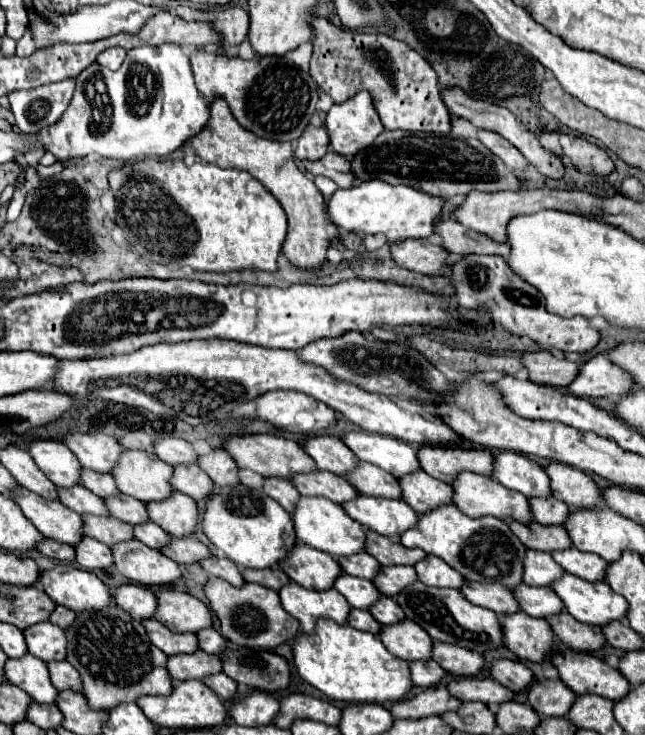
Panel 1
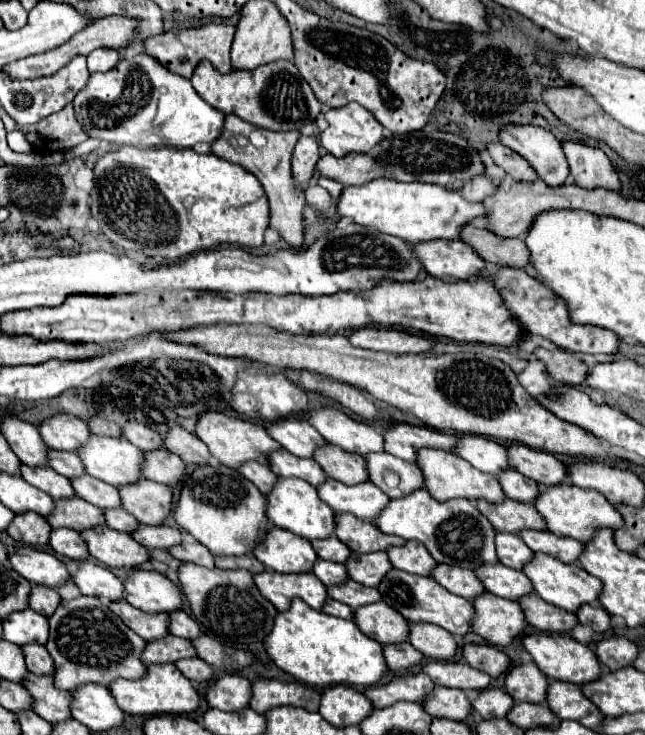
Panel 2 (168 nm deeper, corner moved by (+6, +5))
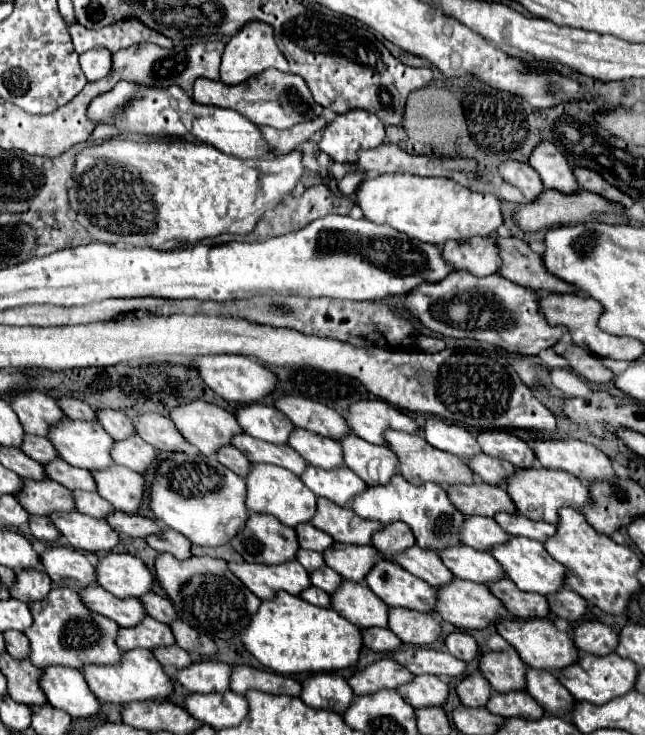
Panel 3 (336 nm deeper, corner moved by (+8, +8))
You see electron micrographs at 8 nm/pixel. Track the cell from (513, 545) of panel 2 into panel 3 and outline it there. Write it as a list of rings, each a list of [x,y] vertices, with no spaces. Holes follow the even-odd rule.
[[[465,516],[465,526],[461,526],[461,542],[481,552],[487,552],[491,546],[501,544],[507,538],[505,530],[487,516]]]

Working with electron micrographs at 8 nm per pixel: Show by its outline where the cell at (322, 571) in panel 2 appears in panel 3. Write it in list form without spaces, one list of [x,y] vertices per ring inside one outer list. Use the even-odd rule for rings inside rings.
[[[299,550],[299,552],[297,552],[297,560],[299,560],[299,564],[305,566],[307,572],[325,566],[323,556],[321,556],[319,552],[313,552],[313,550],[311,550],[311,552],[309,552],[309,550]]]

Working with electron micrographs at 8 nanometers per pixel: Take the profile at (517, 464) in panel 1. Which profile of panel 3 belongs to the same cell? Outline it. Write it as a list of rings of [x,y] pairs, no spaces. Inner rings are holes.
[[[429,416],[421,424],[421,434],[431,446],[455,454],[459,458],[471,458],[481,452],[475,436],[467,428],[457,426],[453,422],[445,422],[435,416]]]

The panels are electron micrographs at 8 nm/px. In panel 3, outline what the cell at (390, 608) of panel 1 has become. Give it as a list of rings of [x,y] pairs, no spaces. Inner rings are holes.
[[[327,566],[321,568],[321,570],[313,570],[313,572],[309,572],[309,580],[311,580],[313,586],[325,590],[327,594],[331,594],[331,592],[343,582],[343,578],[341,578],[335,570],[331,570],[331,568],[327,568]]]

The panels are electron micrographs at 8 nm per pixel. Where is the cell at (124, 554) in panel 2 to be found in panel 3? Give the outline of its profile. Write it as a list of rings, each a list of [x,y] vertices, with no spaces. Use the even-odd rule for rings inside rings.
[[[57,512],[49,520],[59,534],[75,550],[85,552],[111,552],[119,544],[119,534],[105,522],[81,512]]]

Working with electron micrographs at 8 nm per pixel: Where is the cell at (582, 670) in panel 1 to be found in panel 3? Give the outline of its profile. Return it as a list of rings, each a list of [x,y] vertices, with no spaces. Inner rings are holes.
[[[533,618],[533,620],[499,620],[495,622],[497,632],[517,650],[521,660],[529,664],[531,668],[539,670],[561,670],[563,666],[573,664],[577,660],[579,652],[567,632],[561,632],[553,626],[547,618]]]

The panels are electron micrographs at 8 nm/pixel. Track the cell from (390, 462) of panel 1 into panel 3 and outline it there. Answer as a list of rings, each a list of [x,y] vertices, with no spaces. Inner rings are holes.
[[[283,396],[275,400],[275,408],[281,410],[297,428],[305,428],[333,440],[339,440],[343,434],[349,432],[341,414],[309,398]]]

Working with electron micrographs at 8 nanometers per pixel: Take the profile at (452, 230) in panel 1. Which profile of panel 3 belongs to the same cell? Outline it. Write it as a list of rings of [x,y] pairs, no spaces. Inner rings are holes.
[[[499,238],[499,250],[503,260],[499,274],[503,278],[539,292],[553,292],[553,294],[577,292],[575,286],[569,286],[565,280],[549,274],[545,270],[543,258],[535,254],[527,246],[527,242],[519,238]]]

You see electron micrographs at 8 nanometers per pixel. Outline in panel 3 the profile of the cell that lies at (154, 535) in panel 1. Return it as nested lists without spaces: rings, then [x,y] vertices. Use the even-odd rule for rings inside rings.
[[[73,490],[71,494],[73,494],[73,500],[75,500],[75,510],[79,510],[81,514],[87,514],[87,516],[93,516],[93,518],[105,518],[105,514],[109,514],[109,512],[115,510],[97,492]]]

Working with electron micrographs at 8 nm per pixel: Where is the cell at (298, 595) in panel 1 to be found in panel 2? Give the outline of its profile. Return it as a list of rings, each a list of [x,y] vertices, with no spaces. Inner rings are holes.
[[[265,571],[253,577],[261,595],[267,597],[279,611],[287,611],[295,597],[303,599],[309,607],[321,611],[327,601],[327,587],[313,573],[285,575],[277,571]]]

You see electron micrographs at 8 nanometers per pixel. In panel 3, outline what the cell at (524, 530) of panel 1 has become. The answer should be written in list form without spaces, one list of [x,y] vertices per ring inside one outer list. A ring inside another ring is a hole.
[[[485,482],[475,484],[453,484],[447,488],[449,500],[463,514],[495,516],[497,512],[515,512],[509,494],[501,486],[489,486]]]

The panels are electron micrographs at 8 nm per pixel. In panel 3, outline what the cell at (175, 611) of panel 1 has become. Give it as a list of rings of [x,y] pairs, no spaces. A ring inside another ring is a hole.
[[[109,552],[99,556],[95,570],[97,584],[117,598],[141,598],[143,594],[151,592],[153,576],[133,554]]]

